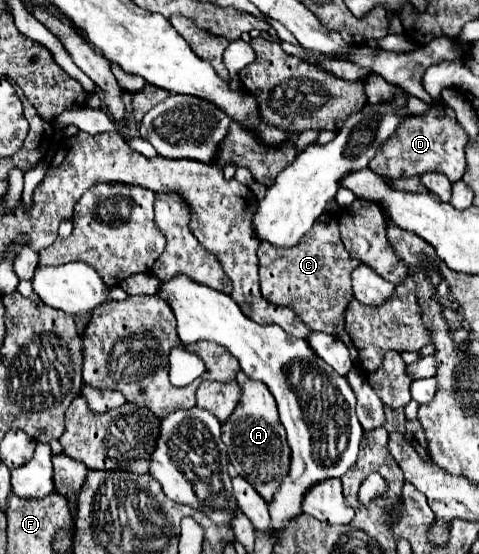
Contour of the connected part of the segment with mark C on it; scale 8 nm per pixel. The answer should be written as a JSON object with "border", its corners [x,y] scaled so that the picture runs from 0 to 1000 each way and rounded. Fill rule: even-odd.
{"border":[[[683,384],[683,392],[670,392],[670,399],[662,399],[662,406],[653,406],[653,413],[628,428],[628,439],[616,446],[595,446],[582,449],[574,442],[566,442],[562,435],[545,435],[541,453],[541,500],[545,500],[545,529],[553,540],[562,540],[574,551],[595,551],[608,554],[620,572],[653,597],[674,597],[687,605],[708,608],[720,594],[720,561],[729,543],[737,540],[737,518],[733,518],[733,493],[754,478],[745,468],[737,468],[708,428],[708,403],[699,399],[695,388]]]}

